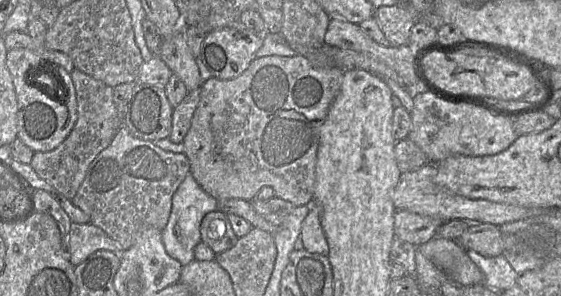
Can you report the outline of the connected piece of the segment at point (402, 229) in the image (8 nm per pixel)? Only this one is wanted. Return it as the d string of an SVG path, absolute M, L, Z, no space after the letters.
M398 210L394 216L395 238L420 246L434 239L443 222L406 210Z

